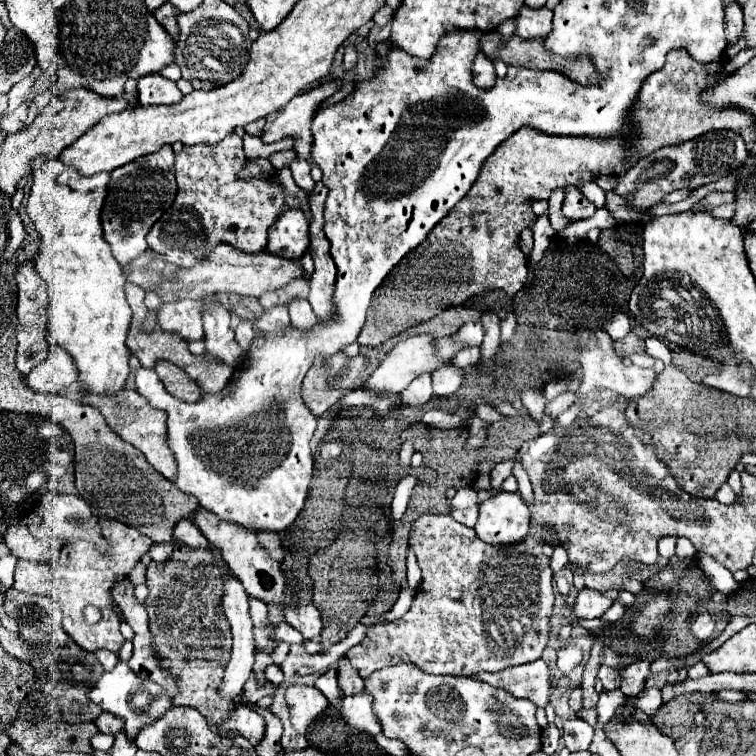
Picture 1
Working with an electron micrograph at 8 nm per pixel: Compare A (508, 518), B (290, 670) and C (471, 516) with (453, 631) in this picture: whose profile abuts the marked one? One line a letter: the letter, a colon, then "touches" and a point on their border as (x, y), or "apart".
A: touches (496, 545)
B: touches (358, 642)
C: touches (460, 522)

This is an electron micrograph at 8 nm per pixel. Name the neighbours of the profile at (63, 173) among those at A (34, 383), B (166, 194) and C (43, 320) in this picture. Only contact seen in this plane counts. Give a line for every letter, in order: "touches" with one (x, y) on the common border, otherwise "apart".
A: touches (69, 354)
B: touches (102, 226)
C: touches (47, 301)

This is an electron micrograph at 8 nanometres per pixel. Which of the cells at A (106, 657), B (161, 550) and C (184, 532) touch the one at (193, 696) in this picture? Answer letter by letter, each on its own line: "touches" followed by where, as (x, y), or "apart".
A: apart
B: touches (167, 559)
C: touches (190, 546)

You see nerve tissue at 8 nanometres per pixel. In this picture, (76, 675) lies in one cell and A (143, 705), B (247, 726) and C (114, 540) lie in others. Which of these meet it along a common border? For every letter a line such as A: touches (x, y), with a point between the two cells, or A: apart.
A: touches (89, 689)
B: apart
C: touches (73, 640)

